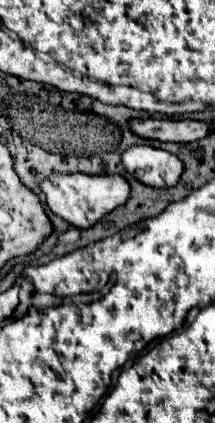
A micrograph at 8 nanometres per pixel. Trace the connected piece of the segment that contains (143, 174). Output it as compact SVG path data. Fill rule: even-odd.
M148 145L128 147L122 151L120 159L126 173L156 189L174 187L182 175L182 161L176 155Z

